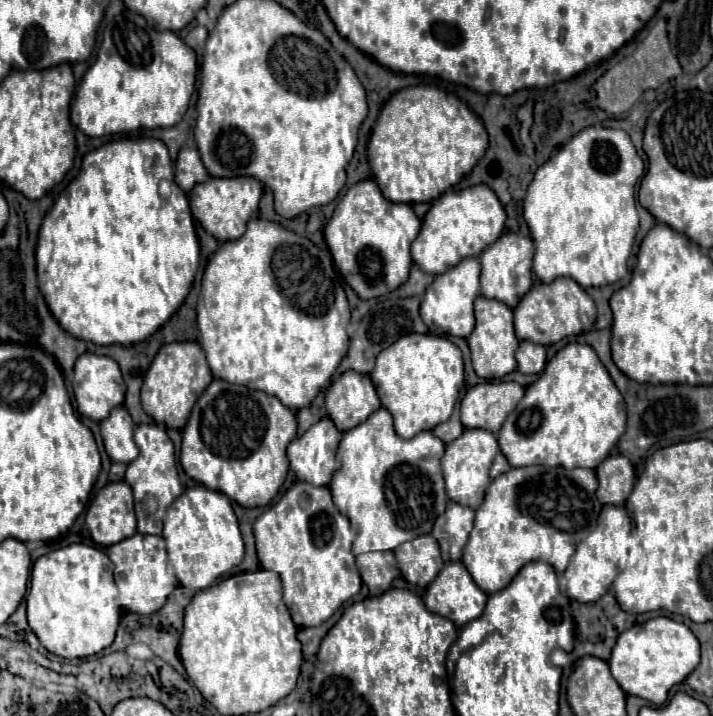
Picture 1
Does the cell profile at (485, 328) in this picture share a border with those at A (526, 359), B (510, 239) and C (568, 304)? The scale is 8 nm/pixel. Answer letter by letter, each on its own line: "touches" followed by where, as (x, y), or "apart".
A: touches (514, 354)
B: touches (497, 300)
C: touches (513, 325)

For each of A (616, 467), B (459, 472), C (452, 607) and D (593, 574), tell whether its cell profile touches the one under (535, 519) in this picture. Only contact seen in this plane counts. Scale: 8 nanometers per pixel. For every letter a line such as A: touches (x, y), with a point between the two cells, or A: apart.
A: touches (596, 488)
B: touches (484, 494)
C: touches (473, 578)
D: touches (584, 538)

